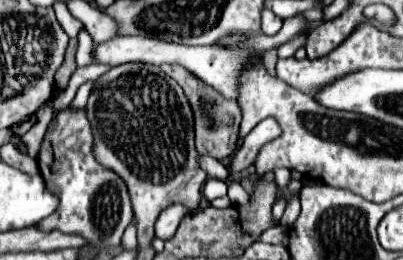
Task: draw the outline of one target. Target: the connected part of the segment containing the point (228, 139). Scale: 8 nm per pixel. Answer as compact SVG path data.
M162 65L162 69L168 73L168 77L172 77L180 83L180 87L184 89L184 93L192 105L196 149L200 153L210 155L220 161L232 157L232 153L236 153L236 147L238 147L238 127L242 121L238 103L228 101L226 97L220 97L220 93L216 93L216 89L212 89L210 85L204 85L204 81L198 81L198 77L194 73L188 73L182 65Z

